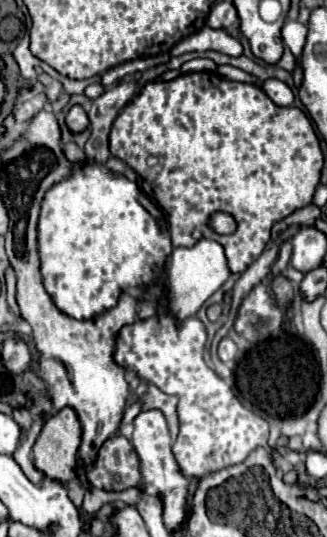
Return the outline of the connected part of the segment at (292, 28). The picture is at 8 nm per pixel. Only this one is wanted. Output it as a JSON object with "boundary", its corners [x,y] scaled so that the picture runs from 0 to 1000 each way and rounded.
{"boundary":[[[881,37],[862,48],[862,74],[893,93],[914,121],[920,121],[924,93],[930,93],[930,78],[936,78],[936,60],[942,60],[936,48],[917,45],[911,37]]]}

